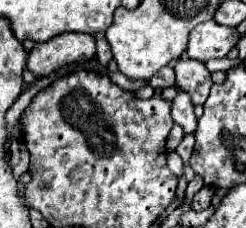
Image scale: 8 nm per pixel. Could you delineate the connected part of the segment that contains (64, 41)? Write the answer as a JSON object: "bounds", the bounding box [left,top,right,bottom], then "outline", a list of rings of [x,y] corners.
{"bounds":[27,33,95,77],"outline":[[[61,33],[45,43],[35,43],[35,49],[29,53],[27,57],[27,69],[33,71],[35,75],[43,77],[43,75],[51,75],[57,69],[61,69],[63,65],[75,63],[75,61],[87,61],[95,55],[95,39],[93,35],[85,35],[85,33]]]}

